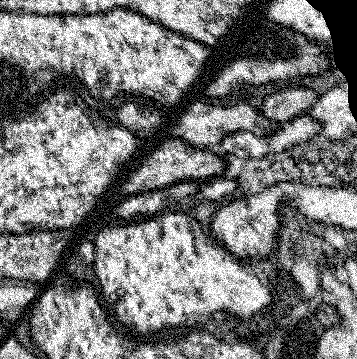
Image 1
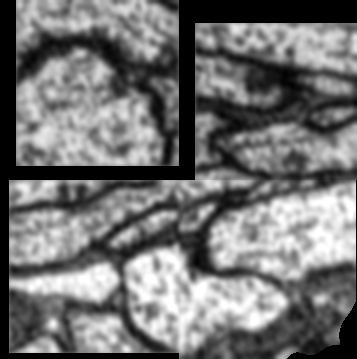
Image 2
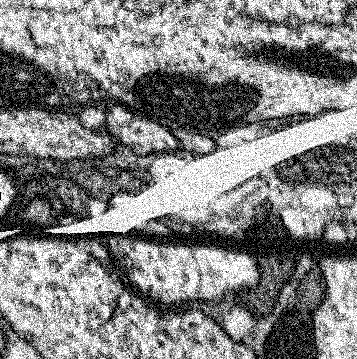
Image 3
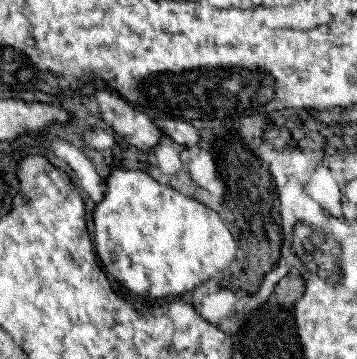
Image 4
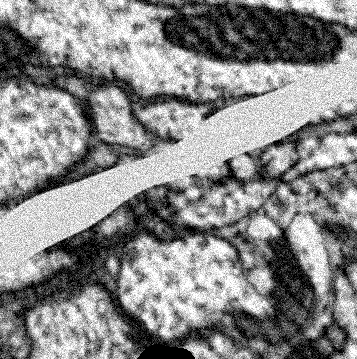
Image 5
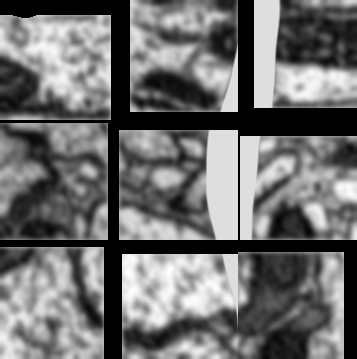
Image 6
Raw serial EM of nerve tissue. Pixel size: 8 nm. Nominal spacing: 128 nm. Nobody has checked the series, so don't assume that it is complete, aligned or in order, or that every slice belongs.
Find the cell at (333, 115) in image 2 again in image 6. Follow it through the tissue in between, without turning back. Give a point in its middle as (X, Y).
(198, 195)

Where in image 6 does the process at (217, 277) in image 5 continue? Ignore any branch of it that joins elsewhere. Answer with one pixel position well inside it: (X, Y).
(148, 274)

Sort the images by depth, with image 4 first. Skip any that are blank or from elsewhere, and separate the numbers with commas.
4, 3, 6, 5, 1, 2

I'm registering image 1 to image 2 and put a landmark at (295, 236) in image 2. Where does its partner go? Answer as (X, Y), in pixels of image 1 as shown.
(283, 225)

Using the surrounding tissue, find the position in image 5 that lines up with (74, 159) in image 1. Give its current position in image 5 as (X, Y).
(44, 115)

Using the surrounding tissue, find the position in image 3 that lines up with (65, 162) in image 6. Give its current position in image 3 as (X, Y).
(85, 167)

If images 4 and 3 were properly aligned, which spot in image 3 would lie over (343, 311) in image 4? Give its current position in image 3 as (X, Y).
(354, 310)

